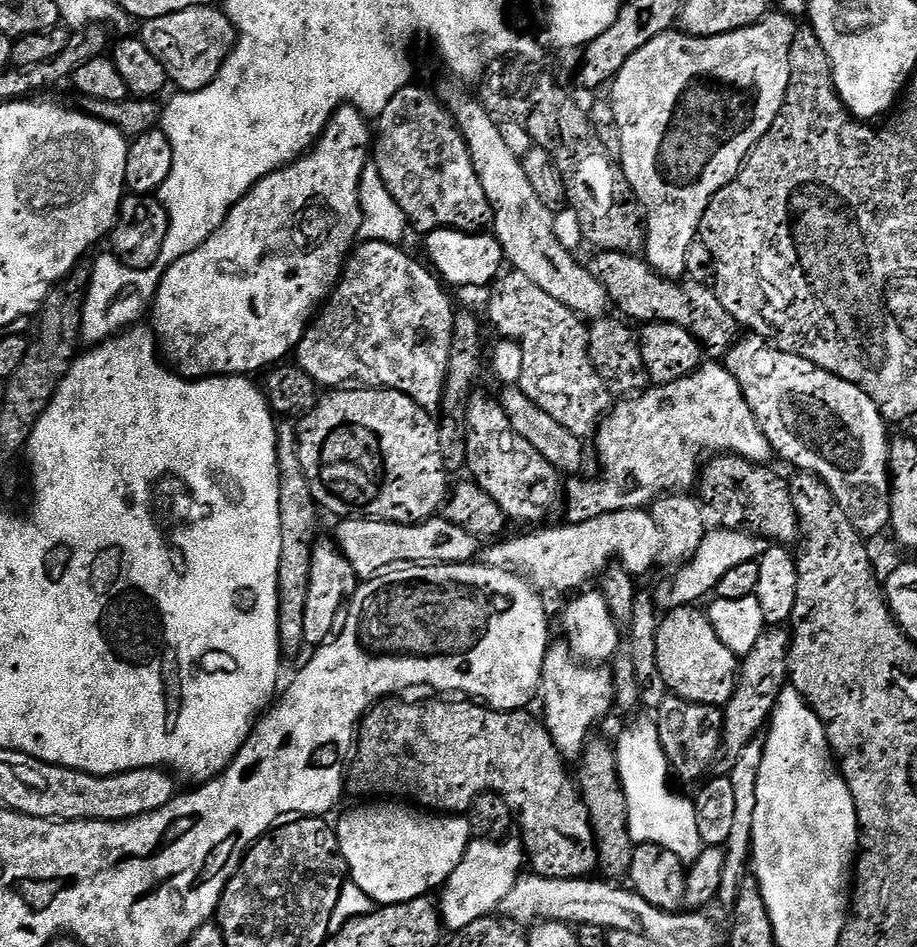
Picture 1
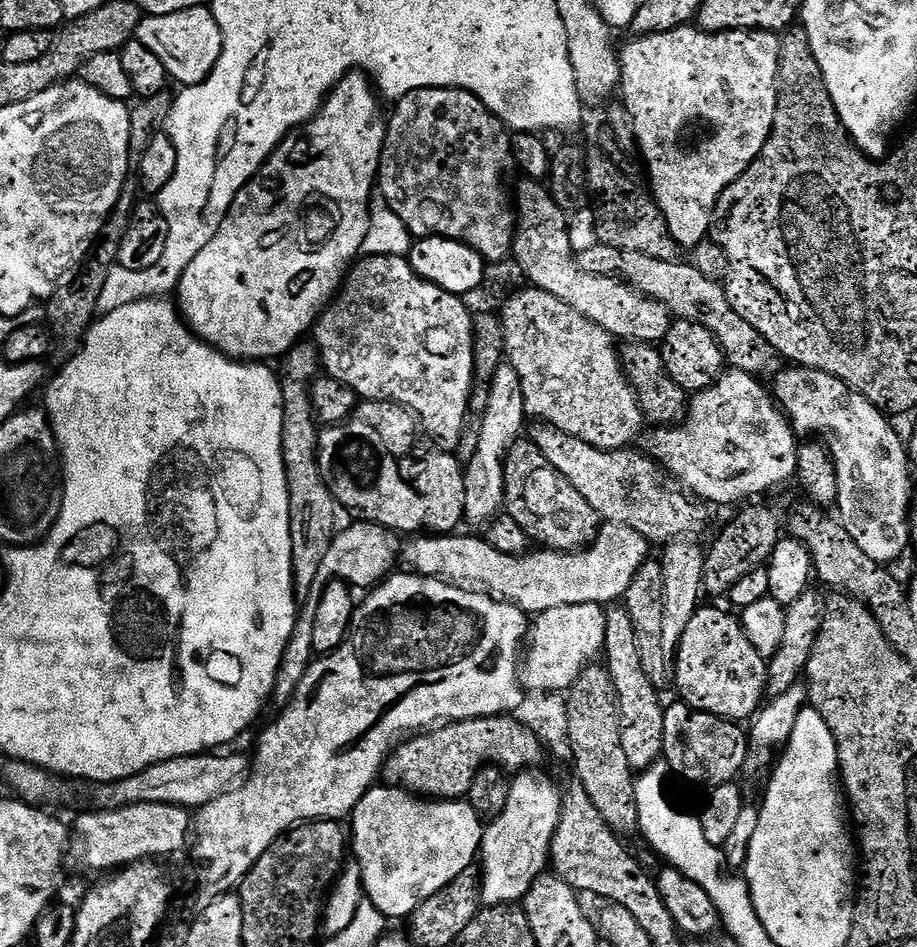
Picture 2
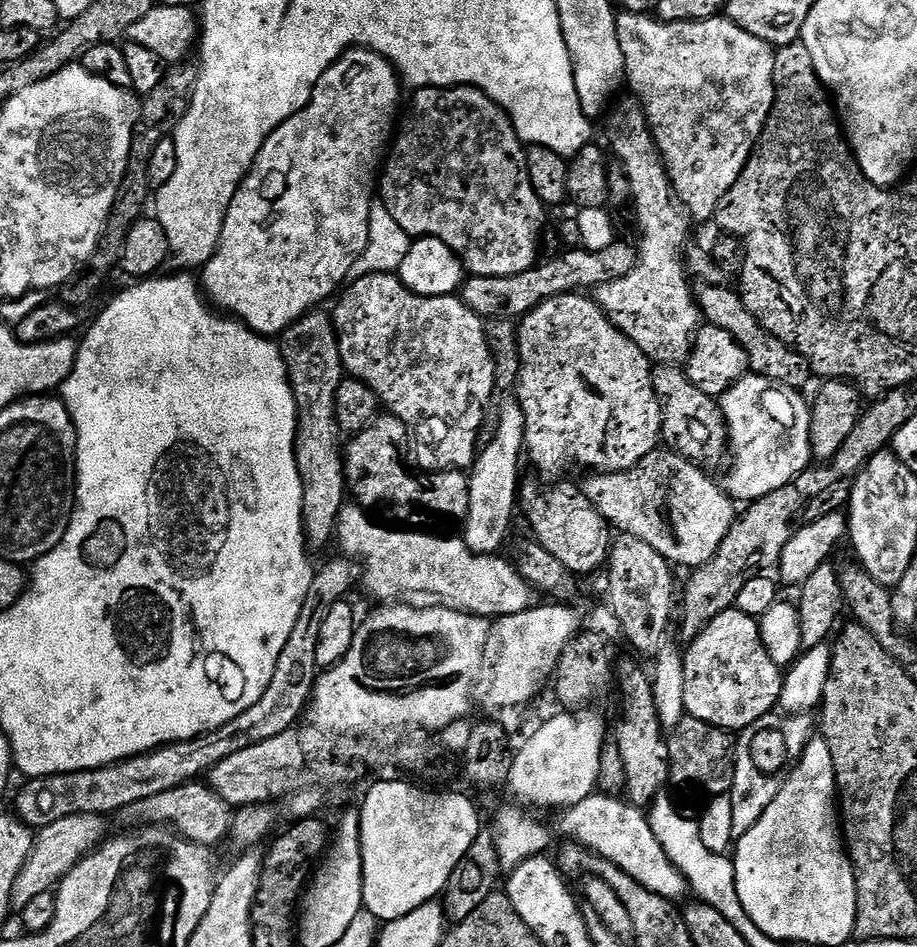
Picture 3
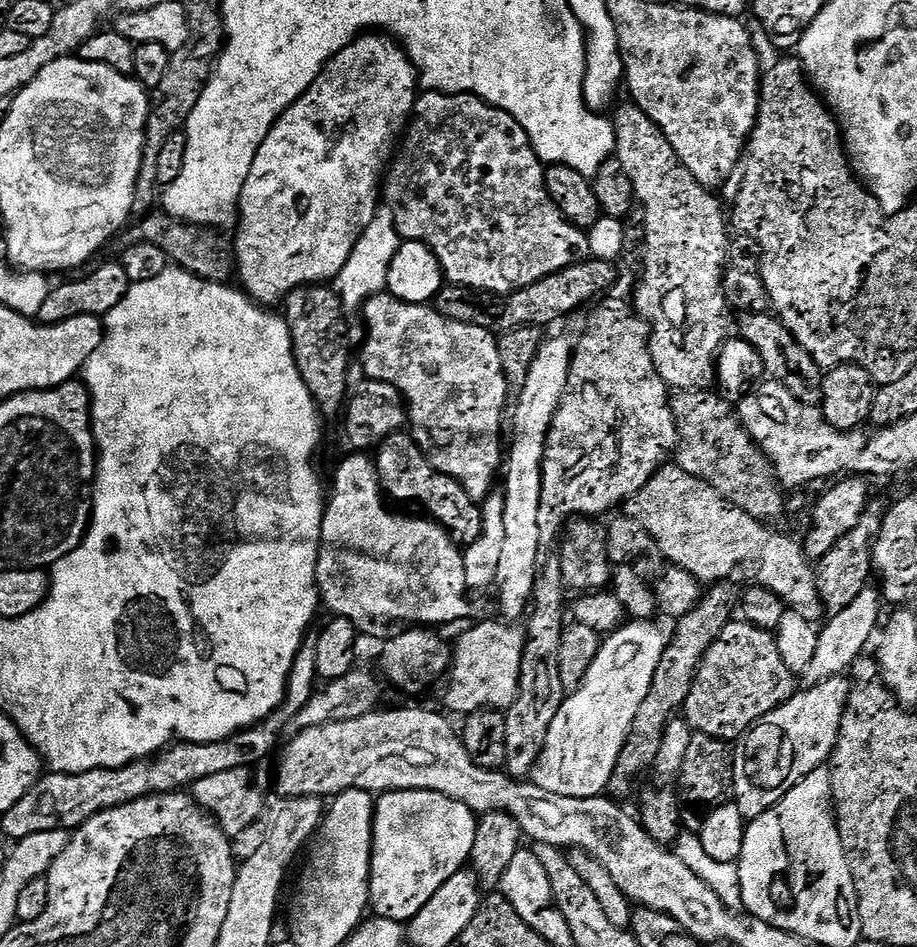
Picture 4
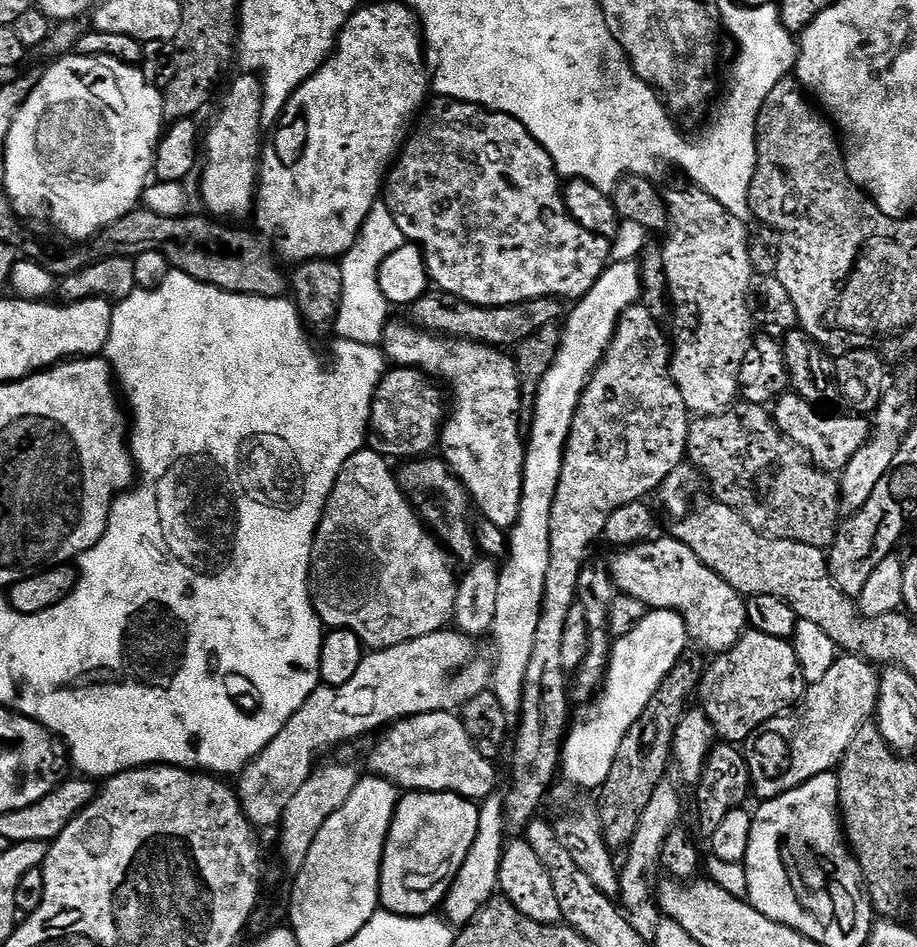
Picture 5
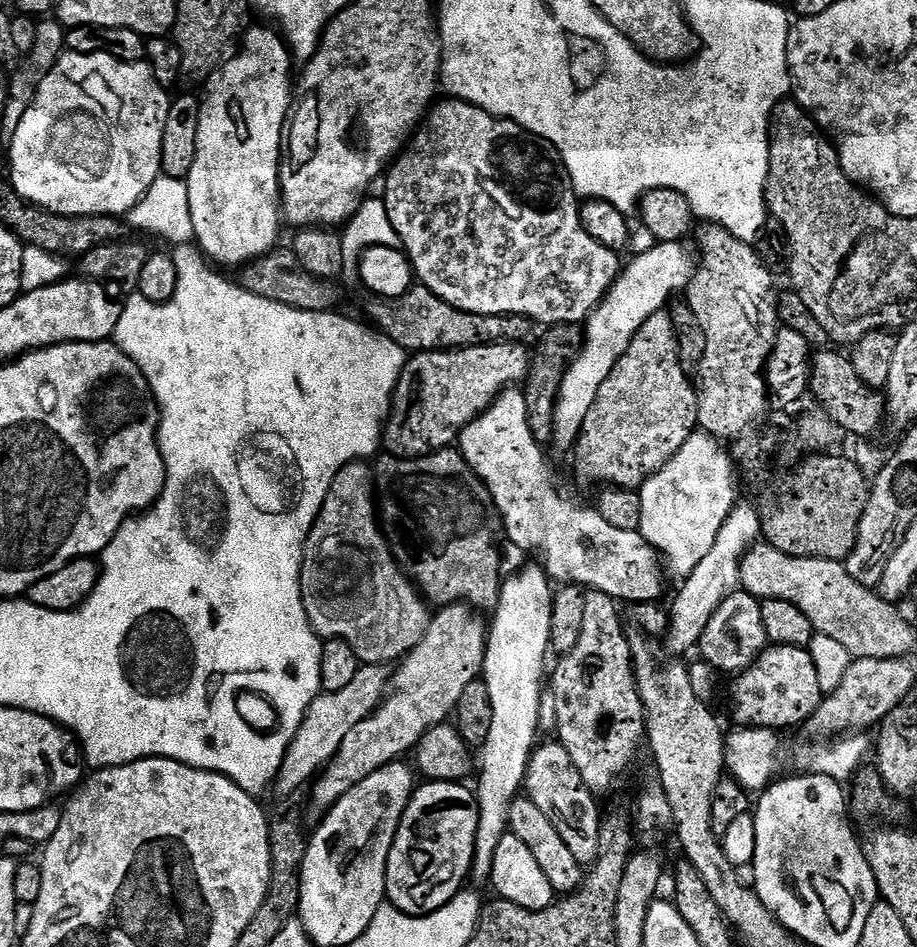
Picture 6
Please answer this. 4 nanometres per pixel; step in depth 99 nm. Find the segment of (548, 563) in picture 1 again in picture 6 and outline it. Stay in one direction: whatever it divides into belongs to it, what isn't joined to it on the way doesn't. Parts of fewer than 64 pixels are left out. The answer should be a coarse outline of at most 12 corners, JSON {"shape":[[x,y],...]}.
{"shape":[[347,464],[304,543],[321,637],[391,665],[433,613],[392,555],[374,472]]}

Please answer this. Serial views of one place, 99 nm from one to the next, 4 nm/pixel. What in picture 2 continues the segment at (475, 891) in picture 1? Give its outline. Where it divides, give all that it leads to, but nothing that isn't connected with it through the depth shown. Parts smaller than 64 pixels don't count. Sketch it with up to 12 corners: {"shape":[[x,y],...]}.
{"shape":[[509,783],[480,839],[480,899],[523,901],[545,871],[561,792]]}

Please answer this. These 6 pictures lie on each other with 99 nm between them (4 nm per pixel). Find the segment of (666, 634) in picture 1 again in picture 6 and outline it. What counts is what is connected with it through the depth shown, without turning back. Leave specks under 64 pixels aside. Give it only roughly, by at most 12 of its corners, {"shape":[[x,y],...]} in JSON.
{"shape":[[785,644],[733,680],[740,728],[807,725],[826,695],[808,649]]}

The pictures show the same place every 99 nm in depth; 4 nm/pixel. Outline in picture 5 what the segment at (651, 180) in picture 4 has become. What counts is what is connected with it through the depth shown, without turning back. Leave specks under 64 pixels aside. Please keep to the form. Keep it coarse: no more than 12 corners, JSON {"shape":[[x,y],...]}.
{"shape":[[663,193],[670,375],[689,413],[737,403],[754,348],[748,228]]}

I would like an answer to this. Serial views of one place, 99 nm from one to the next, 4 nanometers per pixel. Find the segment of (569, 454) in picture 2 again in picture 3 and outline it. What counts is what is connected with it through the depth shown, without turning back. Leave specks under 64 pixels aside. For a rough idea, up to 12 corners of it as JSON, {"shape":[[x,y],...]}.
{"shape":[[677,452],[585,475],[598,514],[669,564],[710,562],[738,515]]}

